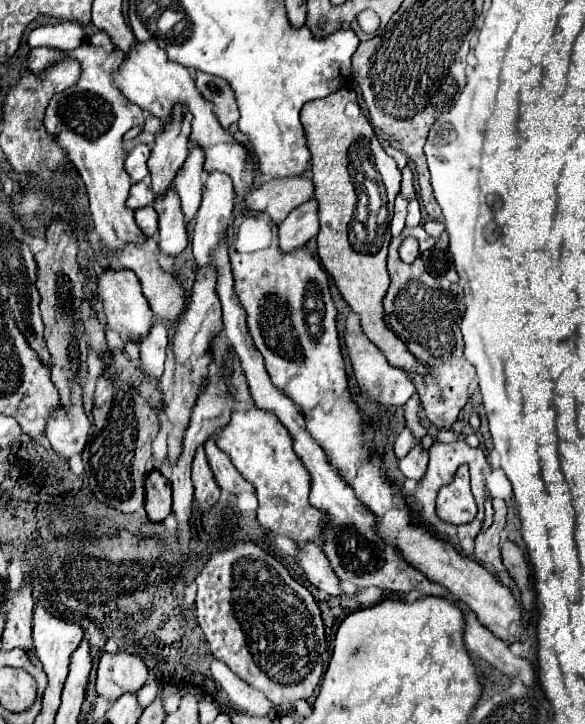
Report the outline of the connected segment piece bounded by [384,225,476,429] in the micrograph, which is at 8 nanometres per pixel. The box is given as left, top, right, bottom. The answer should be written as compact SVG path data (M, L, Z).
M422 225L406 227L400 237L392 239L388 248L387 269L390 273L390 289L384 297L384 311L388 327L406 343L410 353L428 367L428 375L410 373L416 391L422 401L422 409L430 423L440 429L448 429L456 423L460 409L468 401L468 387L476 377L474 367L464 357L464 341L458 323L464 315L464 303L456 299L452 291L444 291L440 283L426 271L422 257L414 263L404 263L398 255L398 247L406 237L416 237L420 243L420 253L434 247L434 237L430 237Z

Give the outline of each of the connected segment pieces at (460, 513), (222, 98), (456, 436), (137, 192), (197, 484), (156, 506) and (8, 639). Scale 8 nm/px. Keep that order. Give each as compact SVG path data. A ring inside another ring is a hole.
M460 465L454 481L440 489L436 501L436 513L440 519L462 525L470 523L476 517L476 503L470 491L470 474L467 465Z
M198 71L196 87L202 93L202 97L214 105L214 113L220 125L224 129L230 127L236 121L236 99L234 99L234 91L230 89L230 85L226 85L226 81L222 81L220 77L212 77L212 75Z
M435 427L430 428L428 430L428 434L432 436L434 439L437 439L438 441L443 443L451 443L455 440L460 440L464 438L464 435L462 433L457 433L452 430L441 431L436 429Z
M140 181L140 183L134 183L130 187L130 195L128 195L128 201L126 201L126 207L136 211L140 207L146 207L146 205L152 205L154 201L154 193Z
M198 447L192 463L192 483L194 483L194 501L202 511L208 511L220 497L220 487L214 479L214 473L208 465L204 447Z
M152 469L146 475L144 489L146 489L146 513L148 513L148 519L154 521L154 523L164 521L172 513L170 481L158 469Z
M24 581L18 593L14 595L14 607L10 611L4 635L2 635L2 649L24 649L32 651L32 583Z

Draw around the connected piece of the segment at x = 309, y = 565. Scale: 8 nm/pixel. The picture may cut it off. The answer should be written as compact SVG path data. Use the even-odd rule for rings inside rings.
M304 545L296 555L300 567L306 571L306 577L312 585L316 585L320 591L328 593L330 597L342 595L340 591L340 579L336 577L334 569L330 567L326 555L320 555L318 545Z

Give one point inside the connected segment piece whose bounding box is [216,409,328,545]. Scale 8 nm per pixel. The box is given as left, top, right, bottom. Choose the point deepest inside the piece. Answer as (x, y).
(257, 443)

